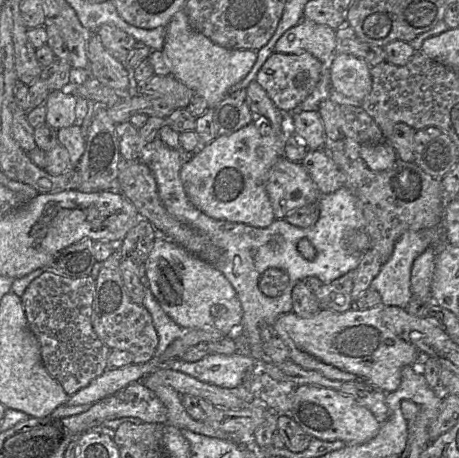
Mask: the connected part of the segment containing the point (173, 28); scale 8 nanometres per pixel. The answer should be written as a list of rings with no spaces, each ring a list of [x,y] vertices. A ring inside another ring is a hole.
[[[184,9],[175,13],[166,26],[161,50],[170,68],[170,75],[193,90],[196,95],[203,97],[211,109],[215,109],[230,93],[230,88],[250,72],[257,60],[255,50],[225,48],[194,30]]]

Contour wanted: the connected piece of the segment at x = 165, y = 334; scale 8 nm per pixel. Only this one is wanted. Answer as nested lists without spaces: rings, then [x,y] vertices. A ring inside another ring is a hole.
[[[150,287],[145,288],[143,306],[152,316],[154,327],[158,333],[159,342],[154,357],[161,356],[168,346],[179,338],[184,329],[176,324],[162,309],[159,302],[153,295]]]

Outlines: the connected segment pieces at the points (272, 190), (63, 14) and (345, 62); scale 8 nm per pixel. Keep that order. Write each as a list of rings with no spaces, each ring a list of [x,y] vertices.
[[[285,156],[279,158],[269,172],[266,190],[276,219],[322,197],[316,183],[301,162],[293,162]]]
[[[67,2],[53,22],[60,29],[70,52],[70,65],[75,69],[87,69],[87,43],[91,32],[80,23],[75,10]]]
[[[335,54],[329,63],[333,88],[345,98],[361,103],[372,88],[370,67],[354,55]]]

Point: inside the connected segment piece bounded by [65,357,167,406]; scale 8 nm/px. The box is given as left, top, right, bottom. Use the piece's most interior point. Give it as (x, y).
(112, 380)

